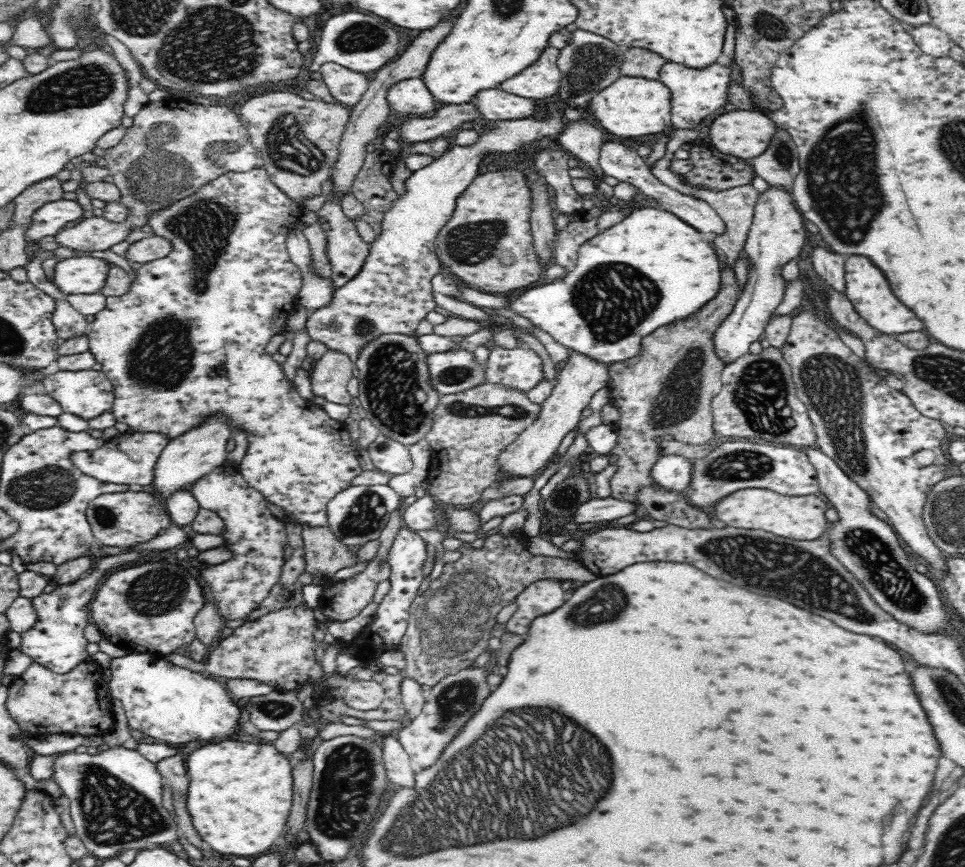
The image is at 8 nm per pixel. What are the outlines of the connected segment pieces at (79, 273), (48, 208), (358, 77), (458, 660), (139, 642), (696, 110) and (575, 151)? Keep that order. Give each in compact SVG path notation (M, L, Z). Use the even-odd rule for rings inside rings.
M88 254L60 260L54 268L53 283L65 295L100 293L108 276L109 264Z
M60 199L47 202L35 210L31 227L26 231L26 238L37 242L43 236L54 236L62 230L62 226L82 217L82 207L77 201Z
M324 62L319 71L328 91L342 105L356 105L369 85L368 78L360 72L354 72L334 62Z
M494 533L489 536L481 549L466 548L461 546L458 559L455 563L444 563L439 559L433 566L433 571L429 574L431 584L424 591L422 595L412 602L409 614L409 624L406 634L400 641L398 650L404 653L406 666L403 671L398 670L397 674L387 674L386 671L373 672L368 667L354 667L349 670L351 678L354 680L375 680L379 682L385 690L385 698L382 704L372 710L358 710L350 708L342 699L336 699L332 704L322 707L321 720L323 724L328 724L336 721L341 714L352 716L353 718L361 718L362 720L401 720L406 714L404 703L401 699L401 680L404 677L410 677L421 685L427 684L434 686L438 684L444 676L456 674L464 668L472 666L474 660L488 648L488 639L492 637L491 629L497 624L496 615L505 605L510 605L517 600L517 594L520 594L529 584L535 583L542 579L555 579L559 582L563 580L578 580L587 583L594 580L598 575L590 572L579 561L572 561L571 559L550 557L543 555L532 555L528 551L528 537L523 534L512 533L509 536Z
M161 561L155 562L139 562L138 564L131 564L125 566L123 568L116 569L112 573L109 573L105 577L106 581L102 583L102 586L98 588L98 591L95 592L94 598L92 602L90 602L91 611L89 614L90 621L93 622L100 632L102 632L102 638L106 638L112 642L112 644L116 644L116 646L122 646L122 648L132 650L133 652L138 653L154 653L159 654L160 656L164 656L167 654L172 654L175 650L178 650L182 644L190 644L192 639L195 636L195 626L194 620L197 612L206 604L204 584L200 581L194 580L192 576L190 576L190 572L188 570L184 570L184 568L180 568L180 566L176 566L176 563L163 563Z
M666 61L662 66L659 79L671 92L671 130L691 137L704 116L716 113L727 101L730 82L730 67L712 63L704 68L692 68L684 64Z
M583 119L574 123L566 122L557 139L570 155L578 158L582 166L592 170L591 178L599 182L606 176L599 163L599 152L604 136L605 130L599 130Z

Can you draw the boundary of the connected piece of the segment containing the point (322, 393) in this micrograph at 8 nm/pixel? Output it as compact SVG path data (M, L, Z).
M329 350L316 361L311 373L312 393L328 402L349 405L353 400L348 394L350 378L354 378L355 364L340 352Z

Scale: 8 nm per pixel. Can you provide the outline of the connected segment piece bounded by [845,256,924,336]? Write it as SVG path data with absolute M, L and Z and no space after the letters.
M848 256L846 258L845 277L846 297L850 299L850 303L854 305L856 312L860 313L862 319L876 331L886 335L896 336L904 332L912 332L912 330L922 330L924 328L922 320L914 312L910 312L892 294L892 288L888 284L886 276L866 256Z

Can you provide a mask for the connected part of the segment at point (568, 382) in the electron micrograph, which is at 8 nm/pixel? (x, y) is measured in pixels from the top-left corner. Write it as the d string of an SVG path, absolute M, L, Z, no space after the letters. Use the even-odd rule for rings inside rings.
M568 349L568 359L558 369L557 383L550 397L541 405L538 418L500 454L501 468L496 474L498 475L496 483L504 477L535 478L553 461L562 439L566 438L568 432L572 432L581 421L582 410L590 405L592 397L598 390L607 386L610 379L608 370L606 364L599 364L584 354Z

